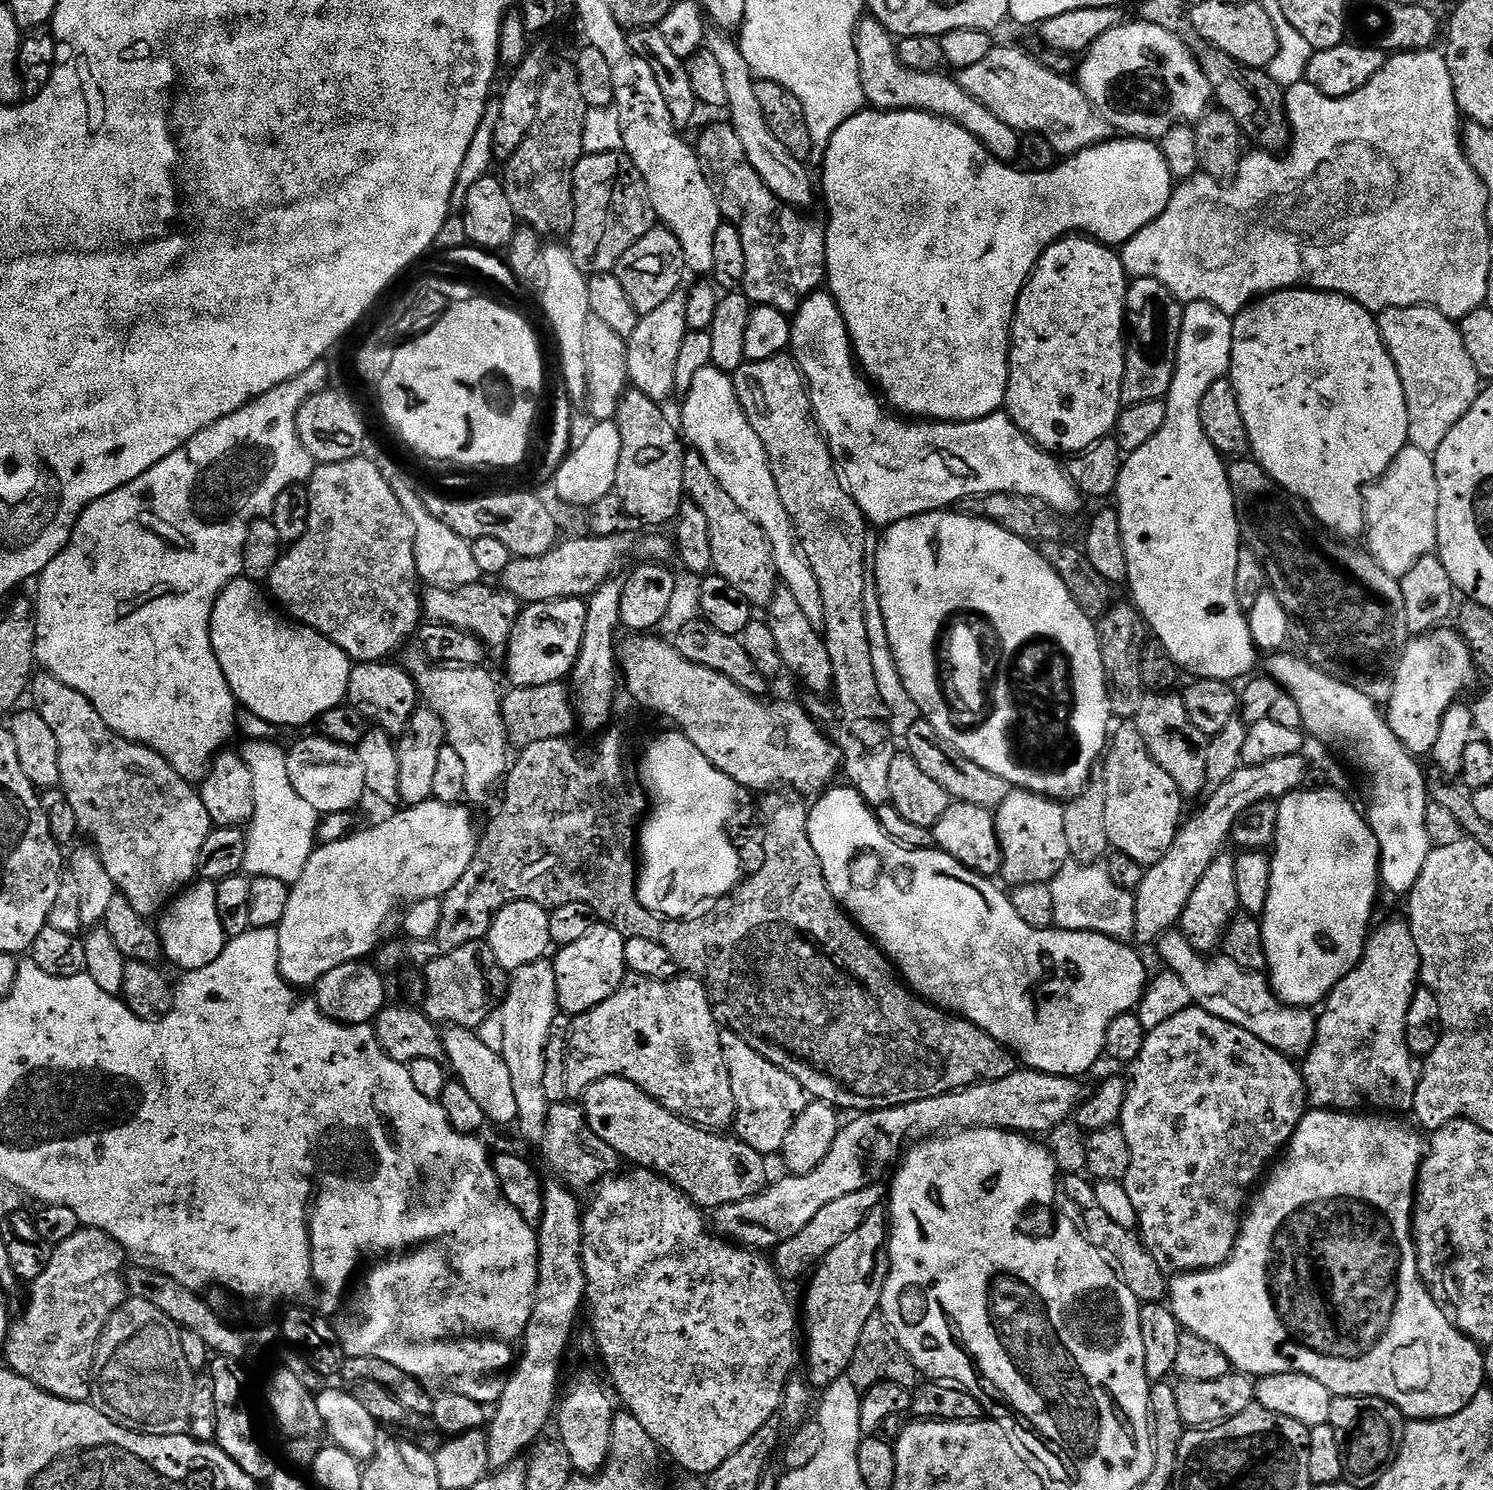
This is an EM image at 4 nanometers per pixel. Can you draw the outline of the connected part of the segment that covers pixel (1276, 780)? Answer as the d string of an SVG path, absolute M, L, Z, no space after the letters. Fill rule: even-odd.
M1299 755L1273 758L1271 762L1261 764L1244 764L1237 772L1230 774L1222 786L1211 789L1212 797L1197 810L1196 816L1189 815L1181 823L1174 846L1170 846L1163 858L1145 871L1148 873L1141 878L1140 889L1135 889L1137 941L1155 945L1160 937L1179 925L1182 910L1186 910L1186 902L1190 902L1190 894L1194 894L1194 886L1202 882L1202 874L1206 874L1210 862L1225 851L1236 819L1246 810L1265 802L1279 802L1290 793L1301 791L1310 767L1309 761L1304 759L1303 755Z

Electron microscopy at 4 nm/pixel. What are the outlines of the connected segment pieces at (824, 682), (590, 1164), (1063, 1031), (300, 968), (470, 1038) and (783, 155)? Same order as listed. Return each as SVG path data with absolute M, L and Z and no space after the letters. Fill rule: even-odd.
M779 587L775 598L768 605L766 623L770 626L771 634L778 645L778 652L783 660L784 668L791 671L813 695L824 696L832 689L833 666L830 664L823 635L814 628L802 606L794 599L794 594L786 587Z
M556 1102L548 1109L544 1127L544 1160L557 1172L559 1179L573 1190L588 1188L592 1190L605 1178L611 1177L622 1164L622 1158L594 1130L590 1130L588 1120L584 1117L583 1107L576 1108L572 1102ZM616 1168L616 1169L615 1169Z
M829 787L815 801L817 804L811 805L808 814L808 833L810 842L814 846L814 854L818 854L822 862L824 877L828 888L832 891L832 899L840 903L840 907L859 924L861 932L871 938L876 947L892 961L904 983L927 1003L934 1004L937 1008L943 1008L957 1016L963 1016L971 1024L981 1028L990 1038L994 1038L1006 1048L1011 1048L1025 1069L1077 1078L1083 1077L1085 1075L1083 1072L1090 1071L1099 1062L1100 1056L1105 1055L1107 1032L1110 1030L1111 1023L1120 1015L1131 1013L1139 1005L1149 986L1150 976L1144 973L1144 960L1131 948L1133 945L1112 940L1097 932L1065 932L1052 926L1035 928L1027 925L1019 917L1018 910L1012 905L1009 893L1007 891L1004 893L987 875L967 868L965 864L960 864L953 856L940 851L935 846L903 848L898 841L891 840L884 833L883 826L876 821L877 813L864 803L863 798L852 787L836 787Z
M433 798L401 809L373 828L364 828L361 832L356 830L340 840L321 843L310 854L301 878L291 885L286 914L276 928L278 966L287 984L304 990L307 984L308 987L315 986L338 966L355 964L371 957L395 933L392 931L397 931L398 917L405 906L424 899L441 899L454 890L454 886L458 886L458 878L470 870L478 843L478 828L476 832L471 807L463 803L447 804Z
M448 1026L443 1029L444 1054L447 1063L452 1063L451 1071L456 1071L455 1079L470 1095L482 1106L485 1121L496 1124L517 1123L518 1102L514 1098L514 1086L510 1082L510 1066L506 1066L503 1055L499 1051L491 1049L489 1045L482 1042L482 1038L470 1028L458 1028Z
M712 30L706 36L706 50L718 58L722 65L722 75L726 81L727 119L738 134L738 142L742 142L742 150L746 150L746 158L754 170L762 178L762 182L771 192L785 204L795 208L806 208L812 200L812 182L808 178L805 161L794 158L774 134L770 134L770 126L766 126L766 118L762 114L762 106L754 95L757 77L752 75L752 63L748 61L745 49L732 41L731 35L719 30Z

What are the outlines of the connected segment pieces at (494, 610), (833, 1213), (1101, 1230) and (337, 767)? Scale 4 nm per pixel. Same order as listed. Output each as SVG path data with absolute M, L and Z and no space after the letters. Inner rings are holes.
M477 582L460 588L425 587L422 592L422 612L433 624L449 624L463 632L474 634L489 653L503 653L508 639L520 617L521 603L499 587L491 588L491 583Z
M869 1186L862 1190L854 1190L854 1194L845 1194L842 1198L830 1202L830 1206L825 1206L819 1212L818 1218L814 1218L814 1222L808 1223L801 1232L794 1234L794 1238L782 1242L774 1249L776 1271L784 1278L800 1276L803 1272L811 1273L824 1259L824 1256L830 1254L830 1250L834 1250L838 1242L842 1242L842 1238L850 1238L850 1234L854 1234L854 1230L862 1226L864 1218L869 1216L874 1209L881 1207L880 1199L883 1196L885 1199L885 1189L883 1192L880 1186Z
M1083 1175L1063 1177L1062 1192L1069 1196L1076 1204L1088 1204L1081 1210L1079 1219L1082 1221L1082 1231L1088 1237L1095 1248L1099 1252L1104 1253L1109 1261L1114 1262L1118 1269L1121 1279L1130 1286L1130 1290L1134 1291L1142 1304L1145 1303L1161 1303L1168 1293L1168 1276L1164 1274L1160 1264L1161 1261L1156 1254L1150 1252L1143 1243L1143 1239L1133 1230L1114 1222L1114 1218L1107 1207L1099 1208L1098 1205L1092 1204L1096 1200L1096 1192L1091 1188L1093 1185L1089 1183Z
M330 740L330 746L326 750L324 760L320 756L308 756L308 754L294 754L294 758L288 758L290 783L299 797L305 802L310 802L314 810L321 814L332 812L349 812L366 796L366 773L362 771L362 758L358 758L355 747L347 744L339 744Z

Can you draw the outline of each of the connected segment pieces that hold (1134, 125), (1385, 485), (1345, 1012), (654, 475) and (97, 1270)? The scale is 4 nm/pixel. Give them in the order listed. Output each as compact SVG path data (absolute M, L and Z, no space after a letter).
M1123 22L1116 28L1106 30L1098 42L1089 46L1087 52L1083 53L1081 60L1084 61L1078 64L1078 83L1088 101L1117 133L1158 142L1174 126L1195 125L1209 111L1214 97L1210 82L1206 74L1202 74L1191 48L1177 33L1162 30L1162 26L1135 23Z
M1406 447L1380 479L1362 492L1367 551L1386 570L1386 574L1403 578L1424 556L1437 551L1438 478L1433 453Z
M1405 919L1390 920L1380 925L1369 935L1369 940L1364 947L1364 957L1360 960L1358 967L1351 971L1334 988L1323 1005L1324 1013L1321 1011L1317 1019L1316 1040L1314 1046L1309 1050L1307 1056L1302 1060L1302 1075L1304 1086L1308 1090L1308 1104L1316 1110L1335 1110L1337 1112L1359 1113L1361 1110L1375 1110L1380 1114L1400 1114L1396 1112L1412 1112L1414 1106L1414 1094L1417 1090L1417 1069L1412 1069L1414 1057L1407 1046L1406 1024L1407 1014L1415 992L1418 989L1420 977L1420 955L1417 943L1413 940L1411 925Z
M628 390L620 398L616 407L614 421L621 431L621 457L618 459L617 482L614 489L615 495L622 498L622 506L626 509L633 521L641 520L644 524L664 524L675 521L680 513L680 505L685 503L686 493L682 482L682 462L686 451L682 443L681 433L677 425L664 417L664 412L659 403L646 394L635 390Z
M80 1227L74 1234L70 1234L70 1238L66 1238L66 1242L55 1245L52 1249L52 1257L46 1266L46 1270L42 1270L42 1274L38 1274L38 1278L31 1281L30 1288L32 1293L28 1296L28 1305L24 1308L24 1313L17 1315L12 1322L10 1336L6 1342L6 1348L2 1353L7 1367L17 1372L22 1378L26 1378L30 1382L34 1382L34 1386L38 1386L44 1392L54 1394L63 1400L73 1402L84 1402L92 1395L92 1363L96 1360L96 1343L100 1341L102 1330L106 1326L106 1322L116 1312L116 1309L123 1306L126 1299L126 1253L118 1242L114 1242L114 1238L110 1238L110 1234L106 1234L97 1228Z

